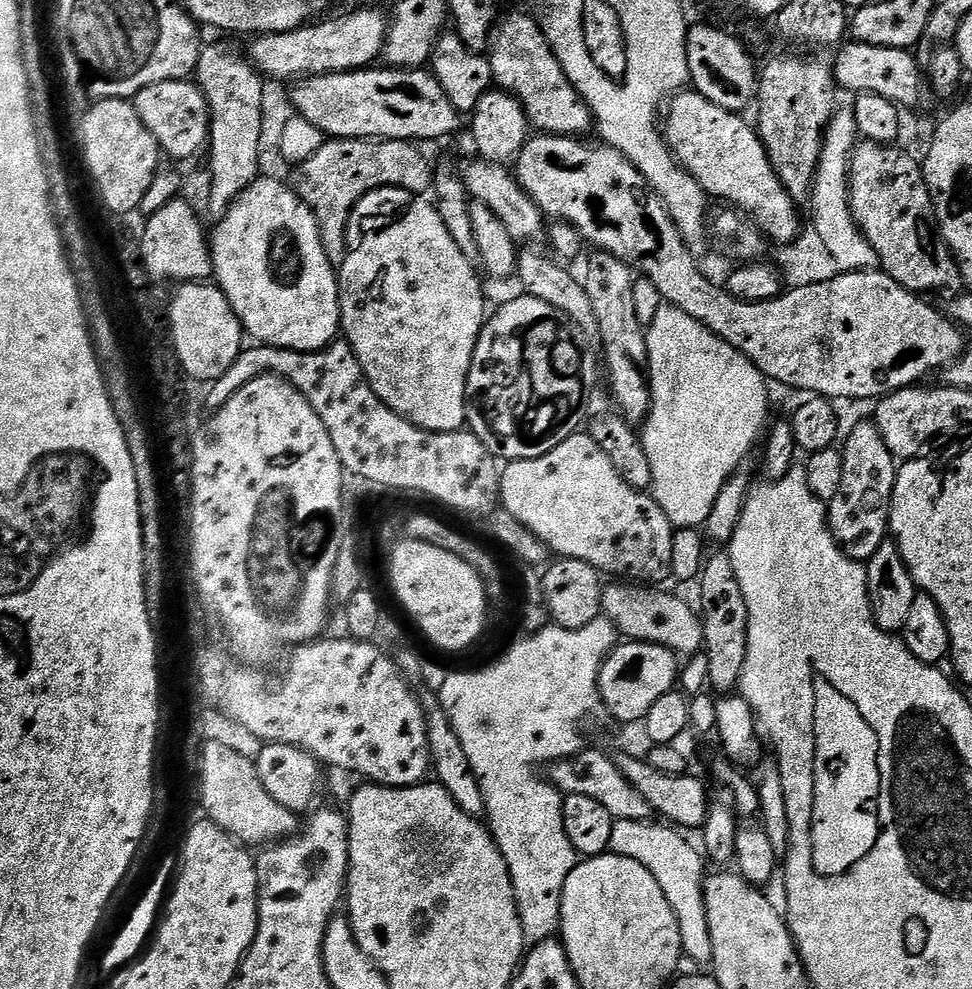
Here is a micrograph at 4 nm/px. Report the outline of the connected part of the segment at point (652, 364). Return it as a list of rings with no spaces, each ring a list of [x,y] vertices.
[[[667,302],[661,303],[654,322],[646,325],[648,334],[648,383],[652,386],[652,410],[648,414],[647,420],[642,425],[642,439],[647,458],[650,460],[650,467],[653,471],[653,482],[650,495],[655,500],[657,506],[664,511],[666,518],[672,523],[673,529],[685,526],[704,526],[707,525],[708,515],[714,506],[714,498],[718,498],[718,490],[728,481],[737,468],[749,459],[748,451],[757,444],[765,435],[768,420],[768,387],[769,381],[748,361],[734,346],[730,346],[722,338],[715,336],[702,322],[690,318],[682,310],[678,310]]]

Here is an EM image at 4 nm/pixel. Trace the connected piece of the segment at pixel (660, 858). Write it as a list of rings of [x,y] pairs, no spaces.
[[[617,820],[613,823],[612,833],[610,834],[610,849],[615,855],[622,858],[630,858],[634,862],[638,862],[642,866],[646,866],[646,870],[650,870],[650,874],[654,874],[655,881],[658,886],[662,887],[662,892],[666,896],[667,902],[675,910],[675,916],[678,918],[679,936],[682,938],[683,953],[694,960],[698,960],[703,966],[709,965],[713,958],[713,947],[710,941],[709,923],[706,922],[705,916],[705,898],[704,898],[704,881],[706,871],[704,872],[703,855],[682,836],[677,829],[660,824],[652,824],[648,820],[628,821]]]

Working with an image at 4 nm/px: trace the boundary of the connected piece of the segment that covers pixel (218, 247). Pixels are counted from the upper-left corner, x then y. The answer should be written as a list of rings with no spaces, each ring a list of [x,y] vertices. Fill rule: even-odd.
[[[261,175],[229,206],[228,212],[215,221],[216,229],[210,232],[210,247],[212,249],[212,270],[215,283],[230,302],[234,314],[240,319],[240,326],[253,341],[278,346],[286,350],[298,350],[299,352],[317,352],[337,339],[341,331],[340,326],[340,281],[337,269],[330,262],[330,258],[324,249],[324,243],[320,237],[320,227],[316,216],[305,205],[304,201],[296,195],[295,191],[287,183],[275,180],[272,176]]]

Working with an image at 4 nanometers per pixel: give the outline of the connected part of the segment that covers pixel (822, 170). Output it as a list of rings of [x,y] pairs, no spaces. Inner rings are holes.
[[[840,106],[832,114],[832,123],[824,133],[824,145],[816,167],[816,180],[812,183],[812,216],[816,219],[814,231],[826,242],[827,249],[834,256],[840,272],[871,272],[880,268],[874,246],[860,232],[852,216],[850,203],[850,157],[857,139],[856,119],[851,107]]]

